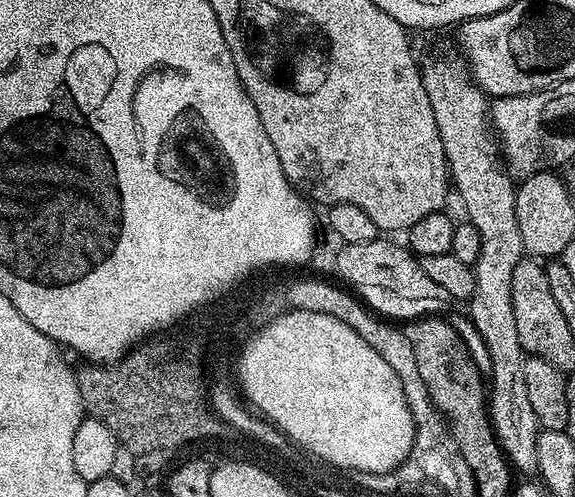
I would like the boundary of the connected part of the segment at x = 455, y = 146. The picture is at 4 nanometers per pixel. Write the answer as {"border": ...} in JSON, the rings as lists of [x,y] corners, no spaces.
{"border":[[[458,51],[435,52],[421,64],[425,94],[429,94],[429,106],[433,106],[433,118],[437,118],[437,130],[441,134],[441,142],[445,150],[445,158],[449,169],[453,188],[459,191],[459,200],[467,211],[466,219],[477,226],[477,234],[481,234],[481,254],[477,254],[477,262],[473,265],[475,285],[469,301],[471,307],[471,324],[477,335],[483,339],[483,348],[487,351],[487,360],[491,363],[491,380],[489,376],[489,415],[491,427],[495,430],[495,438],[503,449],[510,467],[523,472],[534,473],[539,467],[537,462],[537,438],[540,426],[537,414],[533,414],[533,405],[529,403],[529,393],[525,387],[525,362],[528,355],[523,351],[521,338],[517,338],[517,321],[513,315],[513,270],[517,262],[525,259],[521,230],[517,227],[517,206],[515,205],[516,181],[507,171],[499,151],[497,137],[489,119],[489,100],[471,78],[471,70],[467,61]]]}

